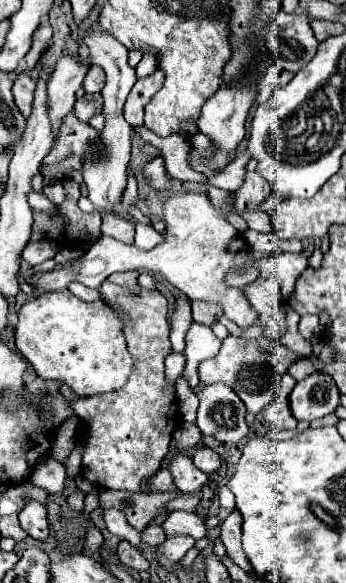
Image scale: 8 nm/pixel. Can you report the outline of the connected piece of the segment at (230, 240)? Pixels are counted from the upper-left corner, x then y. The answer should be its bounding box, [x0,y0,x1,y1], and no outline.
[34,192,308,328]

